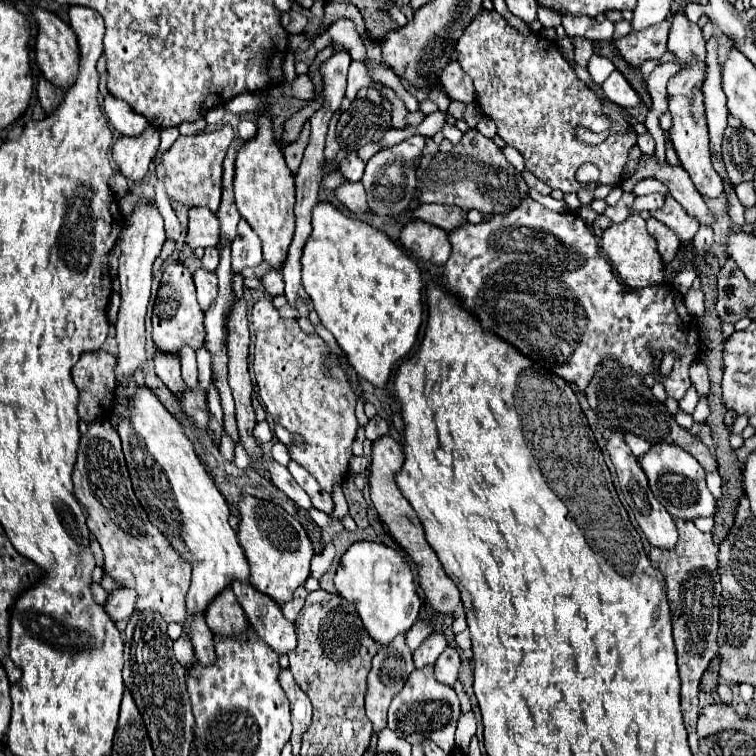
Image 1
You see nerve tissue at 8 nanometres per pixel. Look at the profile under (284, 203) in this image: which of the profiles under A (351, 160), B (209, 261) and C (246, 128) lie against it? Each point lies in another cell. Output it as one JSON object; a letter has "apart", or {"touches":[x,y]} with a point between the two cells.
{"A":"apart","B":"apart","C":{"touches":[256,131]}}

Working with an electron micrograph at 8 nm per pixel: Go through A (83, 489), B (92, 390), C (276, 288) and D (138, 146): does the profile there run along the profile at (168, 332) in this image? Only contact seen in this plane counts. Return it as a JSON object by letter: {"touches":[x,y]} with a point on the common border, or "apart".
{"A":"apart","B":"apart","C":"apart","D":"apart"}

